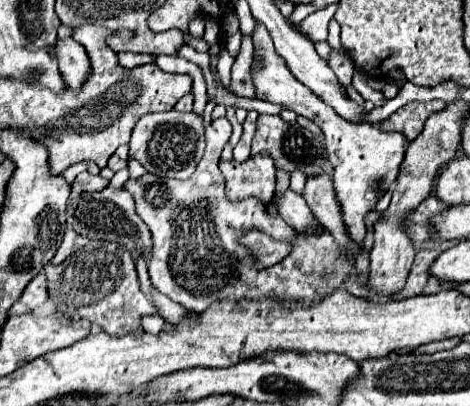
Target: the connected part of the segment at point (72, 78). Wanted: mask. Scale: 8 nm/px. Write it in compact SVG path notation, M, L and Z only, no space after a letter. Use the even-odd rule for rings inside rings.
M73 38L57 40L51 48L51 54L59 60L61 76L69 84L69 88L81 88L89 74L89 58L85 48Z

